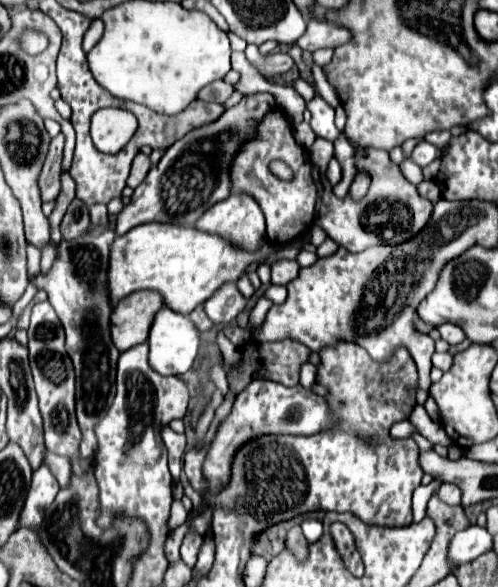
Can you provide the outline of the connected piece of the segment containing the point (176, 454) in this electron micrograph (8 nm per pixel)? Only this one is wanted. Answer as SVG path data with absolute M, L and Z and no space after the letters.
M170 426L162 428L162 440L168 448L168 464L170 464L170 472L172 478L180 478L182 472L182 464L184 464L184 450L186 450L186 436L184 434L176 434Z

